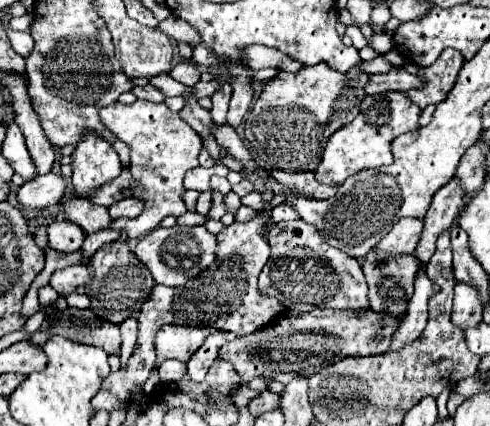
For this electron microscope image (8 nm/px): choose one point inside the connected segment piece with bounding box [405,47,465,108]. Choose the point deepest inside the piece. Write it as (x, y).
(439, 78)

